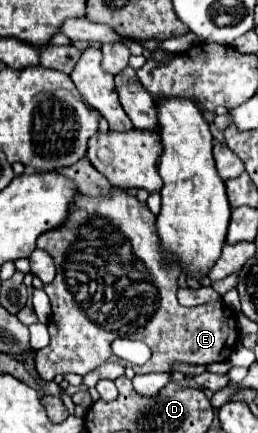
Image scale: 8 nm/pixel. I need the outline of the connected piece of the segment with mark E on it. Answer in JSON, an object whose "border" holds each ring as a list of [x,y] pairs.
{"border":[[[113,188],[107,198],[91,198],[79,194],[75,200],[69,222],[59,228],[43,234],[37,240],[37,248],[47,250],[57,266],[55,280],[45,286],[53,308],[49,322],[51,344],[37,352],[35,368],[43,380],[53,380],[57,374],[81,374],[99,368],[105,362],[117,360],[111,358],[111,342],[117,338],[143,340],[151,346],[153,356],[145,366],[137,366],[135,374],[147,372],[173,372],[177,362],[207,366],[213,362],[225,362],[235,350],[241,334],[237,330],[237,314],[223,302],[207,302],[195,308],[183,308],[177,302],[177,280],[179,270],[167,270],[159,254],[159,234],[155,234],[155,214],[141,204],[127,190]]]}

